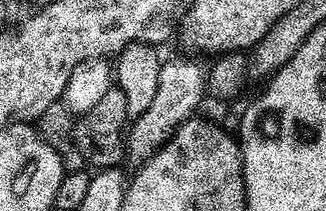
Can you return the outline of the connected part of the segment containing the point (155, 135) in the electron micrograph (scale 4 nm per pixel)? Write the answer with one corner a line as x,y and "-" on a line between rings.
180,57
161,64
157,92
145,113
135,116
126,139
126,157
134,165
145,163
172,139
178,127
191,118
207,92
207,70
192,59

